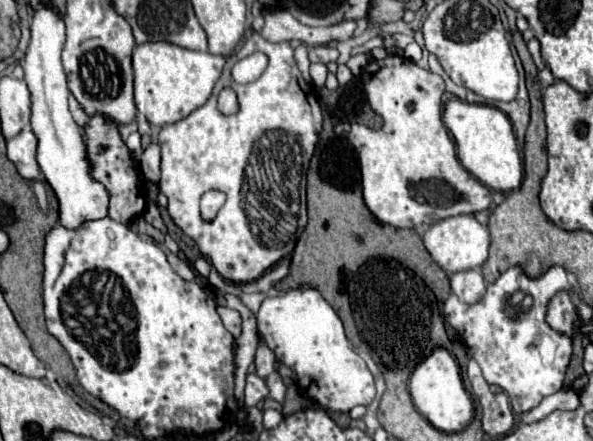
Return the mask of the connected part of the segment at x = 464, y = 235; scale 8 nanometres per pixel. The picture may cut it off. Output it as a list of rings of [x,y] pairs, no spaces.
[[[456,215],[442,221],[436,221],[426,233],[424,233],[424,247],[432,255],[432,259],[450,275],[464,269],[480,267],[488,257],[488,245],[490,245],[490,233],[488,227],[478,223],[474,215]]]

